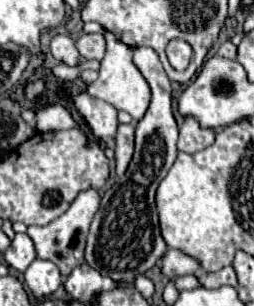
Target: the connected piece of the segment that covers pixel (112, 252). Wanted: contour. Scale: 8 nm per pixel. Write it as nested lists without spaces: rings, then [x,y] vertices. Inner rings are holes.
[[[137,47],[133,63],[151,87],[151,103],[135,127],[135,155],[131,167],[109,191],[103,193],[101,207],[91,223],[85,247],[85,261],[89,267],[99,267],[99,271],[113,281],[129,283],[133,283],[135,275],[149,271],[167,251],[157,221],[155,189],[177,157],[177,123],[171,111],[171,81],[167,79],[159,57],[149,47]]]

